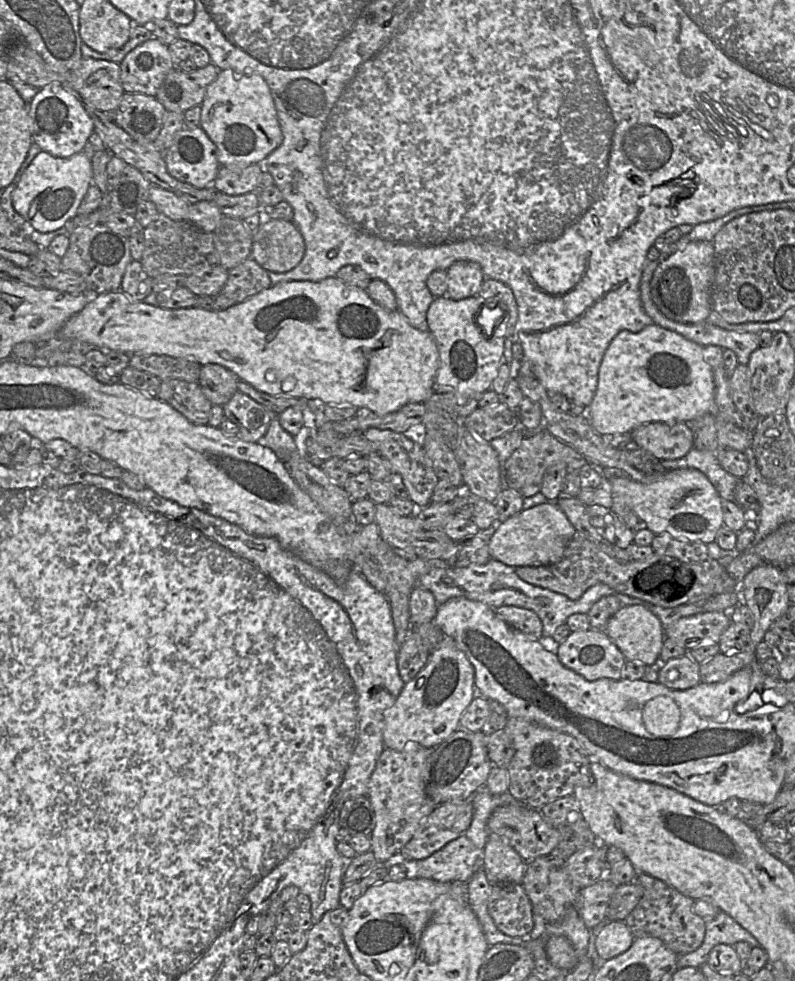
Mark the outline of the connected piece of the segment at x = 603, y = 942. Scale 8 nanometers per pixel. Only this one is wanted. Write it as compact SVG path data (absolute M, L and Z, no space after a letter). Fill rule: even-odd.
M611 921L596 935L597 954L602 961L612 959L626 952L634 939L625 921Z

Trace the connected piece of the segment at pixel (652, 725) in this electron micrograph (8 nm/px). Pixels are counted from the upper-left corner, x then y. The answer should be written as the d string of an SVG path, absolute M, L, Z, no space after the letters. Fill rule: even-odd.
M658 696L645 704L642 719L650 734L656 737L666 737L678 729L680 710L671 698Z

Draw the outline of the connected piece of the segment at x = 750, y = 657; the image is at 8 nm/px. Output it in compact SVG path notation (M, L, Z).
M749 638L748 645L740 652L732 654L718 653L700 664L700 682L707 684L722 682L755 659L755 650L751 648Z

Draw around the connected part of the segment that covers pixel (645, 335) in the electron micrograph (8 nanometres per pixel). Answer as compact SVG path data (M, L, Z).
M655 323L639 332L620 331L611 341L601 361L595 395L581 415L601 435L631 432L651 423L690 423L715 410L715 384L711 366L705 361L703 346Z

